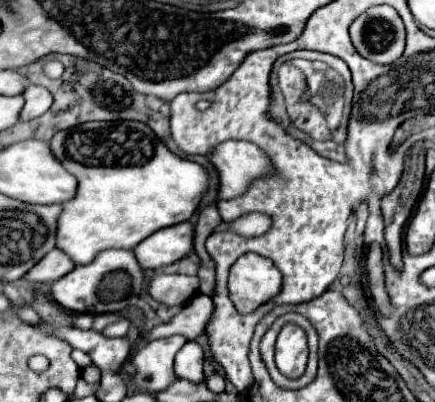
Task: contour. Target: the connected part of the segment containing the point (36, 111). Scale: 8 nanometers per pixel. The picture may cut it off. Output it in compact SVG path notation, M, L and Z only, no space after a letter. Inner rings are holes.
M28 86L22 92L22 96L24 96L24 108L20 112L22 122L42 116L52 104L52 94L44 86Z

